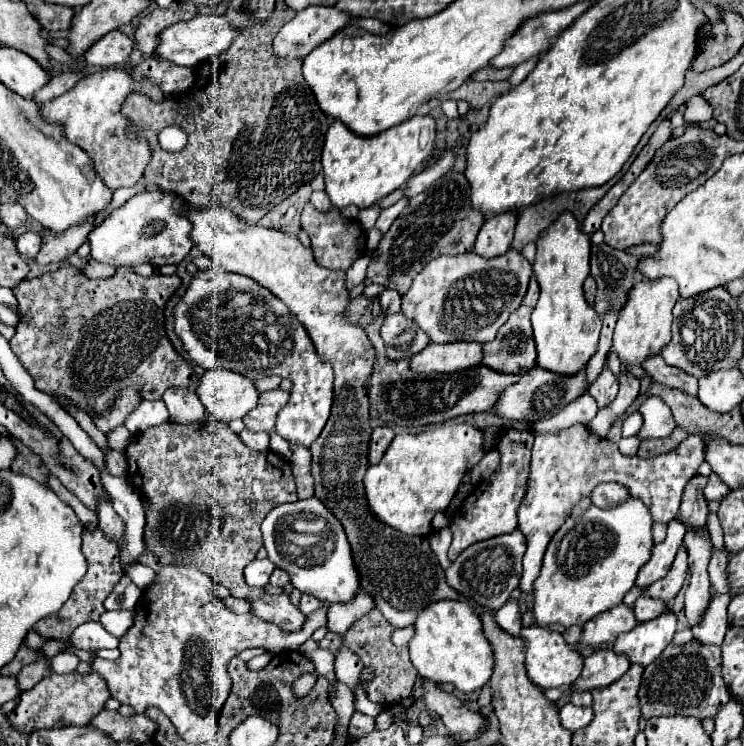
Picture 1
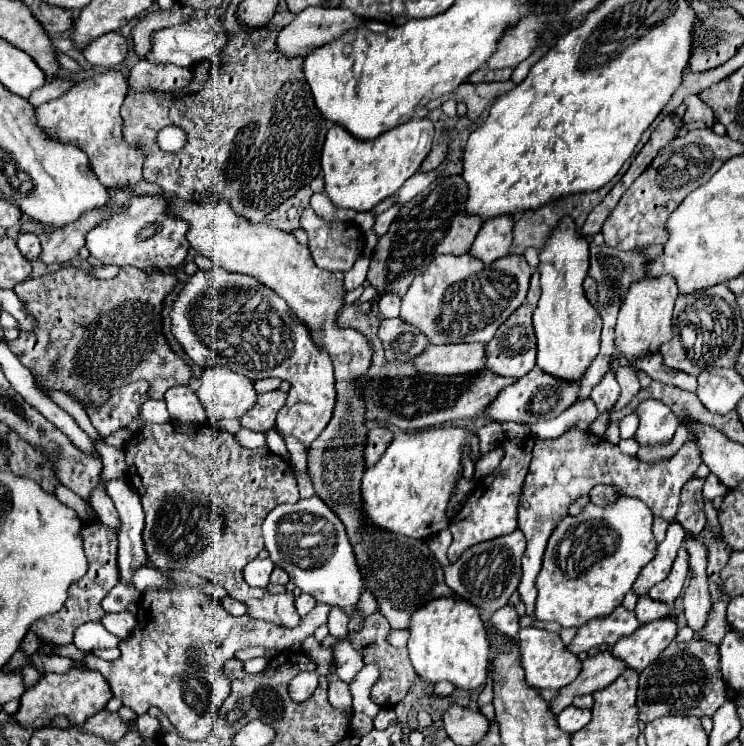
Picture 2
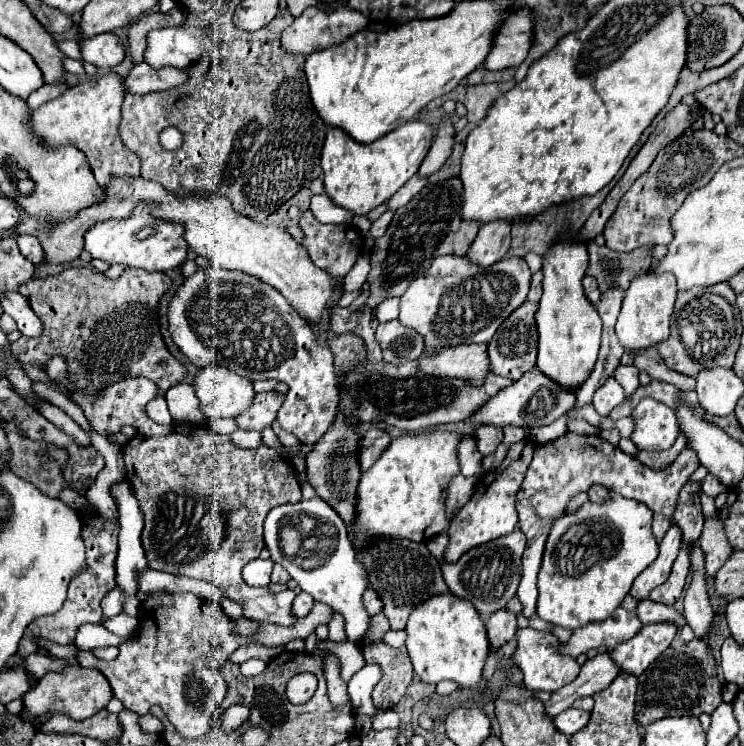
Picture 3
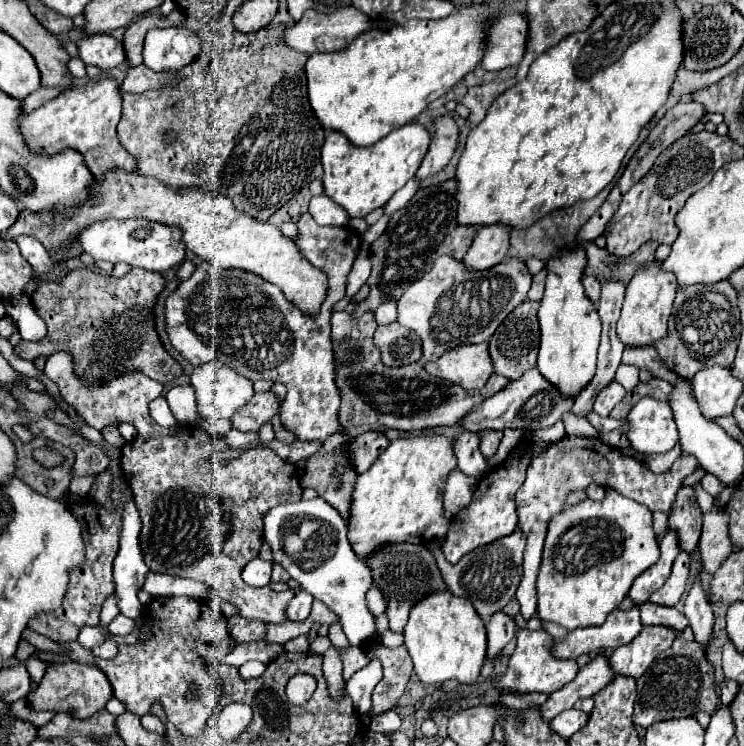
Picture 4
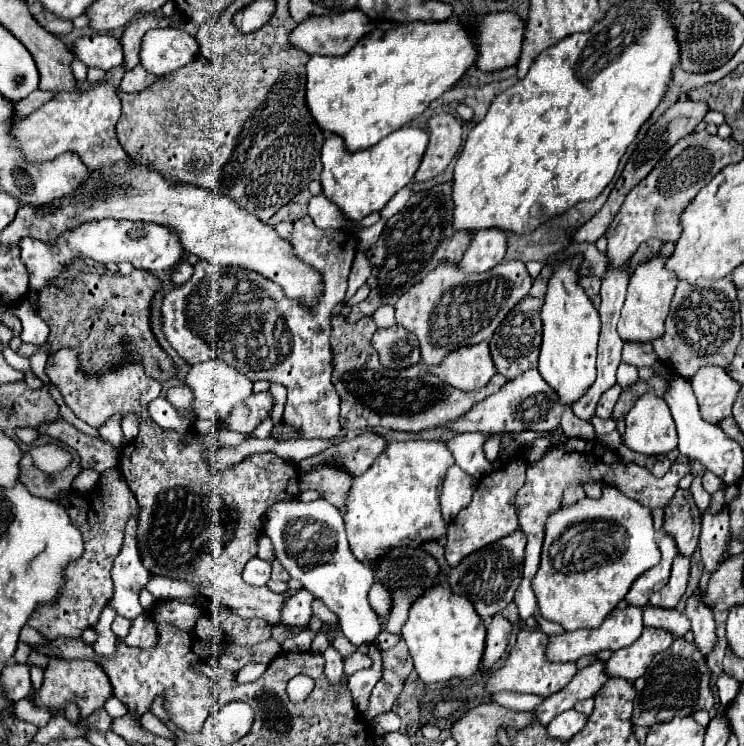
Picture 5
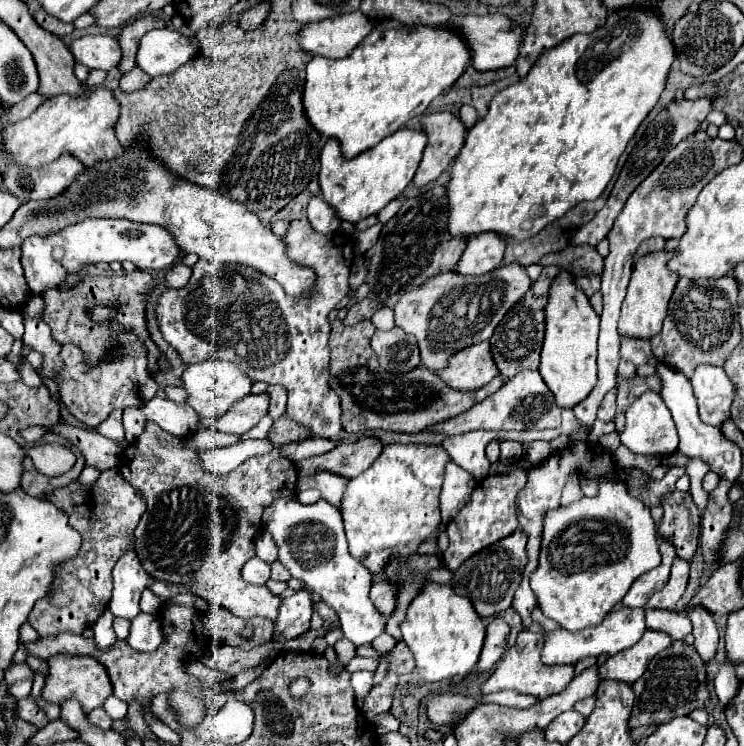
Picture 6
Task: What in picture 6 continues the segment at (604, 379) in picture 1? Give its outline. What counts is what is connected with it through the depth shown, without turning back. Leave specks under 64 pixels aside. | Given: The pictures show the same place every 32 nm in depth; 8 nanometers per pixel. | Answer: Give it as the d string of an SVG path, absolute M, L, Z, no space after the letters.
M612 388L612 390L604 396L604 400L602 400L600 408L598 408L598 418L600 418L602 422L614 420L614 412L616 412L616 394L618 394L618 390Z

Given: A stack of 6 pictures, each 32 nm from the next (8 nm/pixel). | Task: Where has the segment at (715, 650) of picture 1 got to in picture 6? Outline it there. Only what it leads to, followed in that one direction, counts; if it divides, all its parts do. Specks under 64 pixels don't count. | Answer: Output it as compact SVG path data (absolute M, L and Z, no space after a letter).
M676 640L670 648L662 650L648 666L648 670L632 684L632 690L636 694L630 728L638 726L654 726L672 720L674 716L688 716L692 710L708 708L710 706L710 694L706 688L708 672L706 666L696 652L692 644L686 644L684 640Z

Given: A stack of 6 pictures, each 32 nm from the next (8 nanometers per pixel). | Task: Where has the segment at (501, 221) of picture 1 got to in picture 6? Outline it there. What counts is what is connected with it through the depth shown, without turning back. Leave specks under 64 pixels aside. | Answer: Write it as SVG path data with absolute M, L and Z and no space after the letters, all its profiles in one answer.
M482 232L468 240L468 246L456 266L460 274L482 274L502 264L506 240L496 232Z

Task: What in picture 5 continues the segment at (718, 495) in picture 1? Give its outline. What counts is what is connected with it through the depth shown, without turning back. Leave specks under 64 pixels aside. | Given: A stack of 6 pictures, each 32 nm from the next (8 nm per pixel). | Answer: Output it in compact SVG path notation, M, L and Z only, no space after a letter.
M706 472L706 474L702 476L702 486L704 486L704 490L706 490L708 494L714 494L714 492L718 492L718 490L722 488L722 480L720 480L718 476L714 476L712 472Z

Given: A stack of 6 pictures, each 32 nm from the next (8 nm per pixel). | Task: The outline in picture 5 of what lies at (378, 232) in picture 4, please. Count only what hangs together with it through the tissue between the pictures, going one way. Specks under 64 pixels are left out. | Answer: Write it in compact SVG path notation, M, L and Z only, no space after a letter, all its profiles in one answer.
M380 218L380 220L378 220L374 226L364 228L362 232L358 232L358 238L360 238L360 248L362 248L362 250L370 248L370 246L372 246L372 244L378 240L378 236L382 234L384 226L386 226L386 220L384 220L384 218Z

